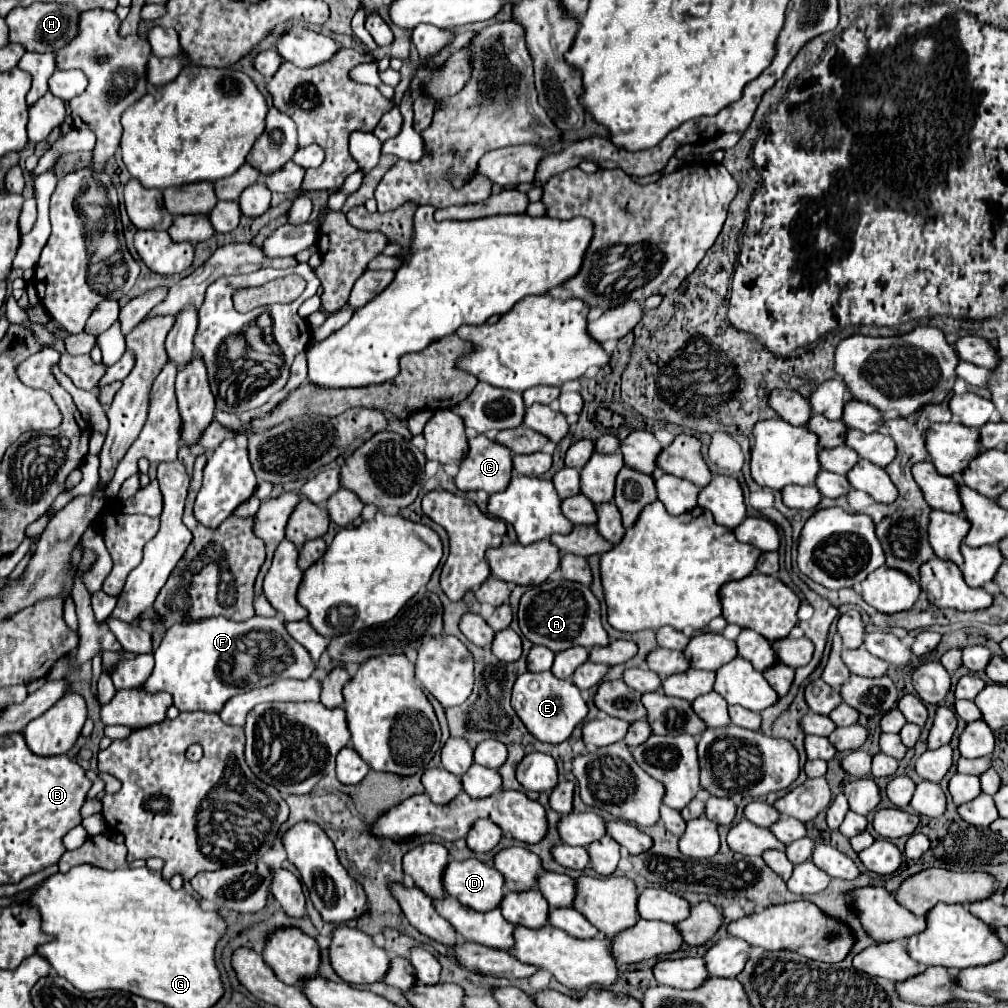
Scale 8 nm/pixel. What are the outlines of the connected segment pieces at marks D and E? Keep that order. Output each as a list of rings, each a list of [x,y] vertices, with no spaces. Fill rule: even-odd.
[[[450,861],[444,871],[444,889],[462,905],[486,913],[500,907],[504,897],[504,879],[494,867],[478,861]]]
[[[550,671],[524,673],[516,679],[512,691],[512,707],[526,729],[544,743],[562,743],[588,717],[588,703],[582,699],[578,687],[570,679],[558,679]]]

